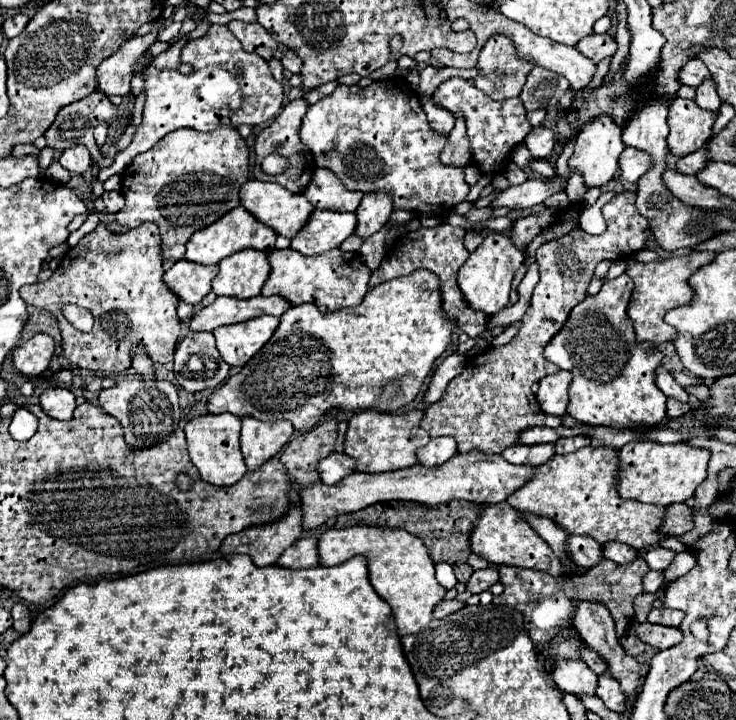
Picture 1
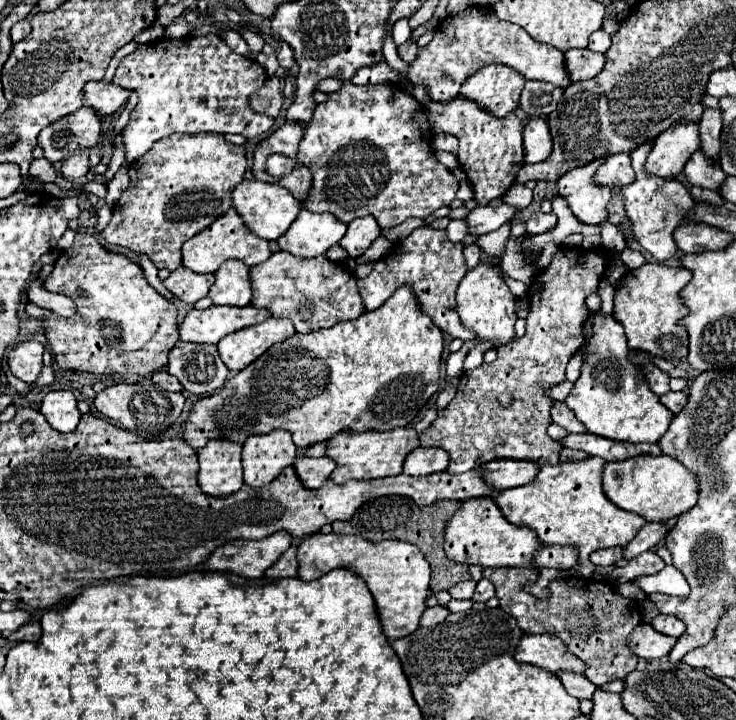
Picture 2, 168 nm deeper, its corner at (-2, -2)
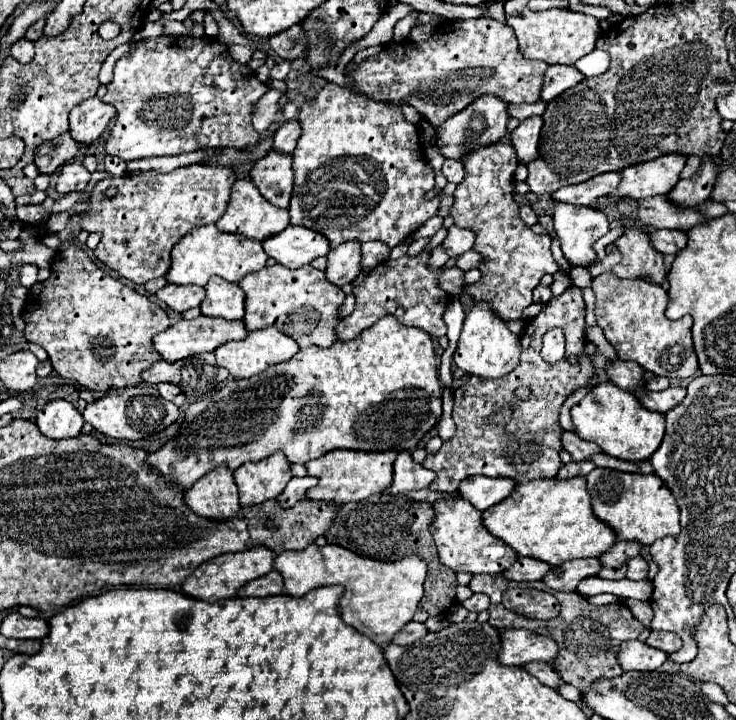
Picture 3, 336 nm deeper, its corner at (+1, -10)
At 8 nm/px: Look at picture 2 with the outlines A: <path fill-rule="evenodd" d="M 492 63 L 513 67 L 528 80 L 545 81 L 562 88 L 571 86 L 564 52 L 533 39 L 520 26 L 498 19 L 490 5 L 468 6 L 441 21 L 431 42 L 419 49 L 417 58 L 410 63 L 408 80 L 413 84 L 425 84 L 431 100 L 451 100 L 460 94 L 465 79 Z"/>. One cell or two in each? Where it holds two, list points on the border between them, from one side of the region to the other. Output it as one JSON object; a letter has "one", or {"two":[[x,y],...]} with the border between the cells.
{"A":"one"}

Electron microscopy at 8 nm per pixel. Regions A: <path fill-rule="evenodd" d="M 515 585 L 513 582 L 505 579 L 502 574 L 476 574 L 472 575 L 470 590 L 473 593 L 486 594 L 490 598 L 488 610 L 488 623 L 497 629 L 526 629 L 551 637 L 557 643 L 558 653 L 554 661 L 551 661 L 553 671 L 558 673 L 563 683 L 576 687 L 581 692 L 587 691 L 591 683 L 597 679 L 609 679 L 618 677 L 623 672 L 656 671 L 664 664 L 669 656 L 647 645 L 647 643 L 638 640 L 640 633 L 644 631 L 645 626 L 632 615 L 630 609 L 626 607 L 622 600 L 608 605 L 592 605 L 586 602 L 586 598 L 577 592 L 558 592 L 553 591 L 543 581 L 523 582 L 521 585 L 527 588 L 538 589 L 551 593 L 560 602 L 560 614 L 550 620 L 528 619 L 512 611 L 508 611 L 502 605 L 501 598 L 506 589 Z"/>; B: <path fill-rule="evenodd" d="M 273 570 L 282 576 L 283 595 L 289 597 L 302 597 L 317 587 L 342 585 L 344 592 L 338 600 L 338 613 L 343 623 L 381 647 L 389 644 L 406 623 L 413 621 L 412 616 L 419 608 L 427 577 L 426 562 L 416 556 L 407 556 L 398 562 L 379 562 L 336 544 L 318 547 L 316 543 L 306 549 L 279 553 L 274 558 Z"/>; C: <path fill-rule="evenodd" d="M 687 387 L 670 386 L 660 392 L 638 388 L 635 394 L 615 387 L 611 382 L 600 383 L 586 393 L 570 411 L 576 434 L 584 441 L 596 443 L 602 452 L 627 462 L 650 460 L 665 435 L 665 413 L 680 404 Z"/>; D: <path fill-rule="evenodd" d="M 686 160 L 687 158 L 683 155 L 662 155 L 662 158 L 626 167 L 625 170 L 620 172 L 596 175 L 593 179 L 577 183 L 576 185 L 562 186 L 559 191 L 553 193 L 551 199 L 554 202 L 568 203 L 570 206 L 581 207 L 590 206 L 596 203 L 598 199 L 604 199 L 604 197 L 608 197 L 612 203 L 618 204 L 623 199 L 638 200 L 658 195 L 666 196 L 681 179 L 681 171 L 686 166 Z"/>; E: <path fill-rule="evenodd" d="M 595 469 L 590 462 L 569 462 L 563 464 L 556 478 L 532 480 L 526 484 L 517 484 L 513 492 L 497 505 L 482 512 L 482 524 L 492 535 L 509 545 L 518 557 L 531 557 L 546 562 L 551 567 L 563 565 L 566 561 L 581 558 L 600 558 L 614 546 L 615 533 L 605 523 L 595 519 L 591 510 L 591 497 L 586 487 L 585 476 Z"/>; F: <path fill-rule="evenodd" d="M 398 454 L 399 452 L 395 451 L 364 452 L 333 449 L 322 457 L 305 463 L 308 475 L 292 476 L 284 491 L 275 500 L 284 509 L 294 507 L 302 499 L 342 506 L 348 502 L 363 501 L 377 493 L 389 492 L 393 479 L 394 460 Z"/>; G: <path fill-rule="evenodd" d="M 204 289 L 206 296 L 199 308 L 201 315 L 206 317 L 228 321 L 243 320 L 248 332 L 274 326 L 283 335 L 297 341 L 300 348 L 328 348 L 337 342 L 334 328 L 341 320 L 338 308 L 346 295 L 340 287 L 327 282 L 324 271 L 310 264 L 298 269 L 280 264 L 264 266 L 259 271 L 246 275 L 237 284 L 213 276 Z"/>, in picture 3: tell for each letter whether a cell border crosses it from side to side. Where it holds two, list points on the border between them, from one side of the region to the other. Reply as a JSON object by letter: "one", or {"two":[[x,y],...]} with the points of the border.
{"A":{"two":[[636,638],[624,640],[618,647],[616,659],[623,671]]},"B":"one","C":{"two":[[635,394],[637,400],[643,406],[664,414]]},"D":{"two":[[620,172],[618,184],[607,196]]},"E":{"two":[[584,476],[579,475],[566,479],[556,478]]},"F":{"two":[[308,476],[314,476],[317,479],[317,483],[305,493],[305,498]]},"G":{"two":[[237,283],[244,295],[243,319]]}}

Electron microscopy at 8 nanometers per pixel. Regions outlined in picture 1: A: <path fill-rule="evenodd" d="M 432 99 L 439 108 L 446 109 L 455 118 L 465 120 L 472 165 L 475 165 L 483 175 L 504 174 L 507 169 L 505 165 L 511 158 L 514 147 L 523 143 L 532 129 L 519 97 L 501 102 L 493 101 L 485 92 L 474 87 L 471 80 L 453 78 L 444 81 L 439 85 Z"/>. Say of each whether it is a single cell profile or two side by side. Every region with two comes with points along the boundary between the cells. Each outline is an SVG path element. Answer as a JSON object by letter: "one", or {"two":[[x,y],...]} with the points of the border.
{"A":"one"}

